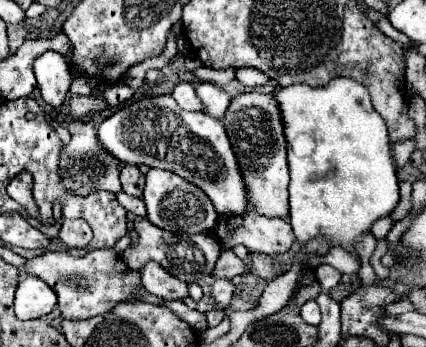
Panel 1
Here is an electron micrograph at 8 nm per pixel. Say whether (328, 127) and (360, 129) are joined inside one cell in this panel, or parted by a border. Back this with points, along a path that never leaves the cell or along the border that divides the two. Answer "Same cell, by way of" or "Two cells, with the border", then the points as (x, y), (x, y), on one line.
Same cell, by way of (344, 129)

